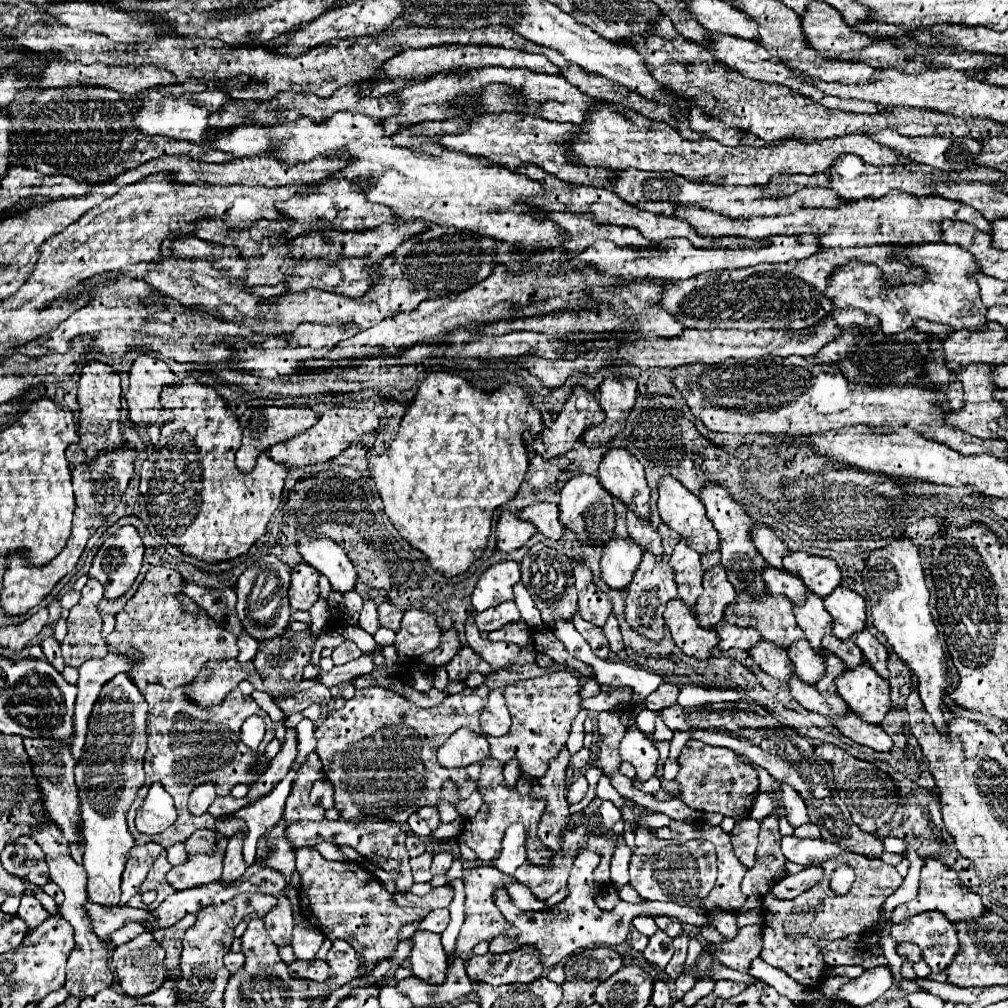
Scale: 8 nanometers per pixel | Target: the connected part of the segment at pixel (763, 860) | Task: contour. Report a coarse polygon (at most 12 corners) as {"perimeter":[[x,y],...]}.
{"perimeter":[[778,814],[763,820],[756,864],[744,874],[742,892],[764,896],[770,880],[784,876]]}

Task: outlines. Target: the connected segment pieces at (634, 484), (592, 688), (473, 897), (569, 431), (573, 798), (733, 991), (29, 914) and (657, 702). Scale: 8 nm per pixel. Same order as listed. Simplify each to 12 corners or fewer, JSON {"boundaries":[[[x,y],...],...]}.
{"boundaries":[[[628,450],[606,452],[598,482],[650,520],[644,468]],[[594,678],[582,680],[580,698],[598,694],[598,684]],[[494,866],[464,880],[466,920],[456,952],[520,934],[496,908],[494,890],[514,880]],[[578,386],[548,430],[526,448],[552,460],[604,422],[596,396]],[[578,776],[568,786],[568,804],[576,804],[586,796],[588,782]],[[718,980],[714,992],[722,998],[740,994],[744,984]],[[32,894],[20,900],[18,916],[28,930],[38,928],[50,914]],[[664,682],[648,696],[648,710],[676,704],[680,688]]]}

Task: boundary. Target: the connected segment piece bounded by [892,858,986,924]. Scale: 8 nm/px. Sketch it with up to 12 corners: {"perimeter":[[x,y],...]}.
{"perimeter":[[928,858],[918,896],[892,912],[898,922],[942,912],[952,922],[980,918],[980,896],[956,870]]}

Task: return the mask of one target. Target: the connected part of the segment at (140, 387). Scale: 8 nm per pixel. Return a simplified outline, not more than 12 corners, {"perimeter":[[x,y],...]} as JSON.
{"perimeter":[[136,358],[126,392],[132,424],[164,426],[160,392],[176,376],[162,360]]}

